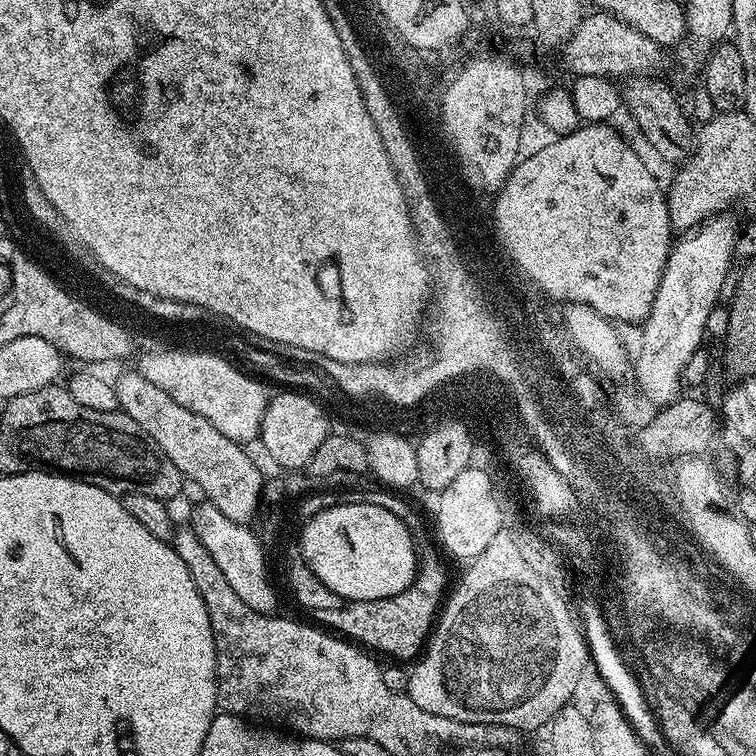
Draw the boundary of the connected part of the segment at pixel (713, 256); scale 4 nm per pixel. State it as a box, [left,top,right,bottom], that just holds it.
[616,214,738,408]

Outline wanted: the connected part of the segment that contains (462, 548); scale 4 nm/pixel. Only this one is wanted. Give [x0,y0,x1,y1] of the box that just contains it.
[436,466,502,561]

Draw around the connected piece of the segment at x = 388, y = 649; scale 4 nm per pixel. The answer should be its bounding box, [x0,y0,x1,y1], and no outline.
[318,556,449,661]

